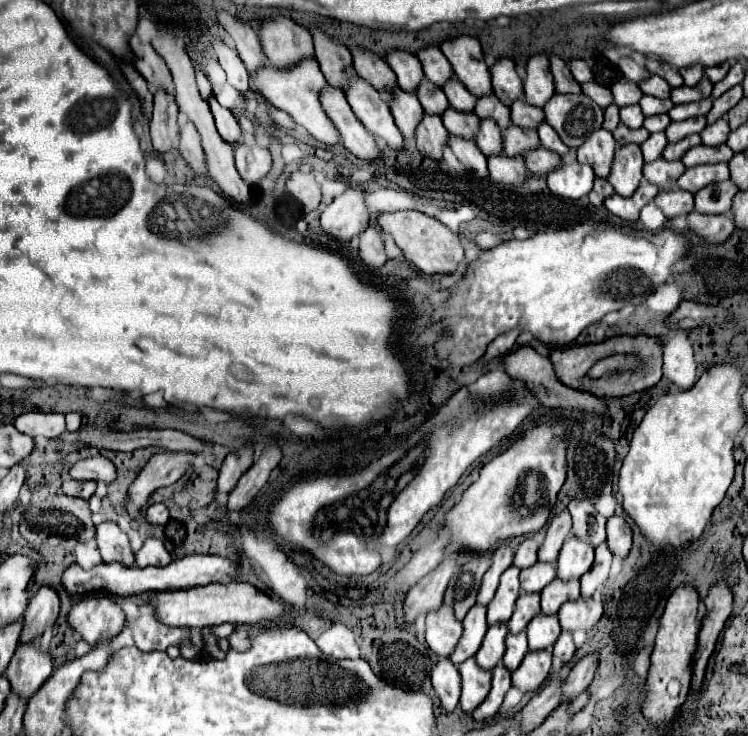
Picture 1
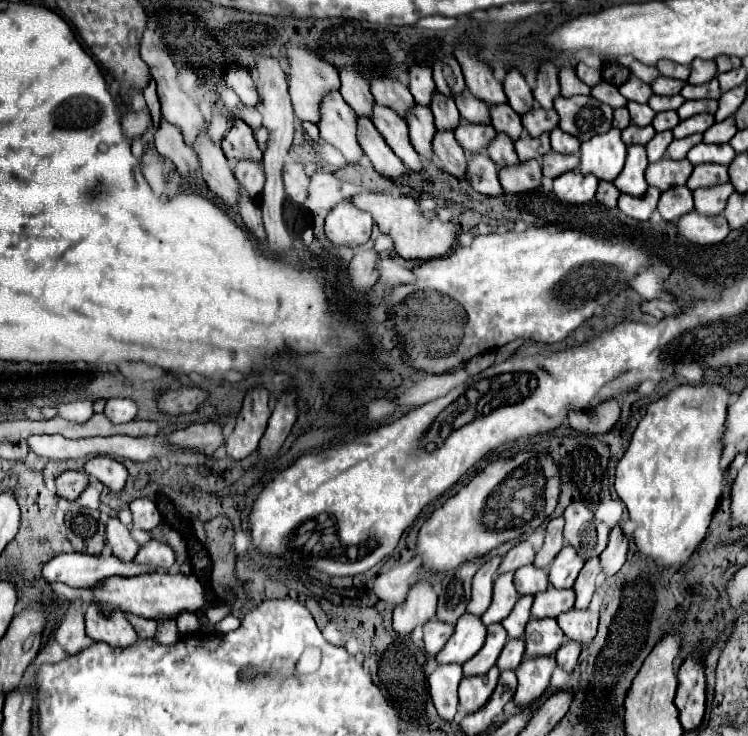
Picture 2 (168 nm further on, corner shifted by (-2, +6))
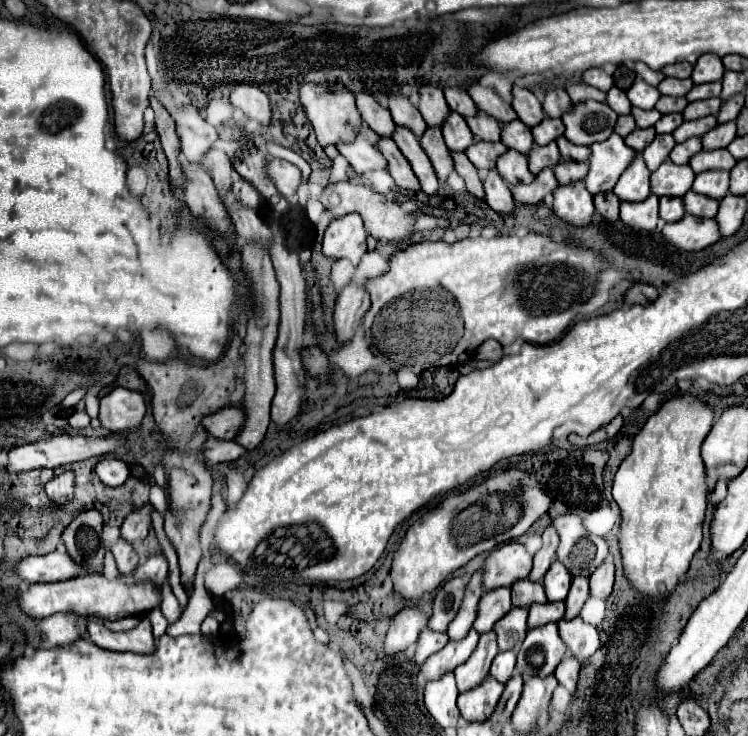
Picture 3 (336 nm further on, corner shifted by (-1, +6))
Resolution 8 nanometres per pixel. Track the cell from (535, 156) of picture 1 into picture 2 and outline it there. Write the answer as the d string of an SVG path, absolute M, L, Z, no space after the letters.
M551 152L551 154L541 158L541 166L543 166L543 174L545 176L555 178L555 176L561 176L561 174L565 174L569 170L575 170L579 166L579 158Z

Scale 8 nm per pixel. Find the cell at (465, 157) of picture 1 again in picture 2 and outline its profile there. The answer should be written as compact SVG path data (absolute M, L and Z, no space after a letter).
M487 154L469 156L467 182L479 194L485 194L485 196L501 196L503 194L503 188L497 178L497 166Z

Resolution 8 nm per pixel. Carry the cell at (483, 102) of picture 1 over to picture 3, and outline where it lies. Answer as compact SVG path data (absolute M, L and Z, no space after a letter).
M512 120L510 124L502 124L502 142L508 148L518 150L520 154L528 154L534 146L534 138L532 132L526 124L522 124L520 120Z

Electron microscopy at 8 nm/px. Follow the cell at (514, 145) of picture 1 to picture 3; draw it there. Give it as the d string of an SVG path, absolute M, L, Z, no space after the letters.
M550 142L546 146L534 146L528 154L528 166L532 174L538 174L542 168L554 168L560 160L560 152L556 142Z

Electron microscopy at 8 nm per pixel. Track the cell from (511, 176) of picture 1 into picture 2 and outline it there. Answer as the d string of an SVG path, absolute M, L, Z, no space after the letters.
M537 160L499 170L499 180L507 194L523 194L537 190L541 186L541 176L541 164Z

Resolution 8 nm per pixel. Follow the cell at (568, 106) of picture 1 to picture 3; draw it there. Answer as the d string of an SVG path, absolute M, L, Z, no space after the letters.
M586 100L580 104L574 104L566 116L562 116L562 122L566 126L564 136L572 144L590 146L594 142L606 140L614 132L618 114L604 102Z

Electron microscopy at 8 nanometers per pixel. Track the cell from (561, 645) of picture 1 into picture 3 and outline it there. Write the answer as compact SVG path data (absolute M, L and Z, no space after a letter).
M566 654L564 660L558 664L558 668L554 670L558 682L562 686L568 688L568 692L572 694L576 690L576 682L578 682L578 672L580 672L580 662L574 660L572 654Z

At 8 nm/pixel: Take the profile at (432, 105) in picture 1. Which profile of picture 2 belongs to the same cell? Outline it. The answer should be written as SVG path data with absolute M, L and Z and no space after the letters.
M435 92L433 102L431 102L431 112L435 116L435 126L439 132L445 132L445 130L453 132L459 126L461 116L453 98L443 96L441 92Z

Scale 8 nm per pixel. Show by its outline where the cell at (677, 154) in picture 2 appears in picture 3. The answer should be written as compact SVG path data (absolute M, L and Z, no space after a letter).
M690 138L682 144L676 144L674 150L670 152L670 160L674 164L688 164L688 160L702 150L702 144L700 144L700 138Z

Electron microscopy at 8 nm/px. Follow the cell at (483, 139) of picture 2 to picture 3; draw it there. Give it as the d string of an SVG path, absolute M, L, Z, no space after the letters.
M476 140L470 148L466 148L466 156L478 170L490 170L490 168L494 168L496 158L500 154L504 154L506 150L508 148L502 142L490 144L486 140Z

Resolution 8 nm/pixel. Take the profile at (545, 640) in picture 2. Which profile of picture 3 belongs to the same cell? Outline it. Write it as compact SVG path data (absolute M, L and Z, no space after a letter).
M544 624L530 628L518 650L518 668L524 676L548 676L564 658L566 644L558 634L556 624Z

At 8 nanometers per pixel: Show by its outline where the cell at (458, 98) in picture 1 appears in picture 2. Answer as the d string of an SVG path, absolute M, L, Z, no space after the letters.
M463 92L463 96L455 96L455 102L457 102L461 116L467 122L471 122L471 124L491 124L489 106L483 104L481 100L477 100L475 96L471 96L469 92Z

